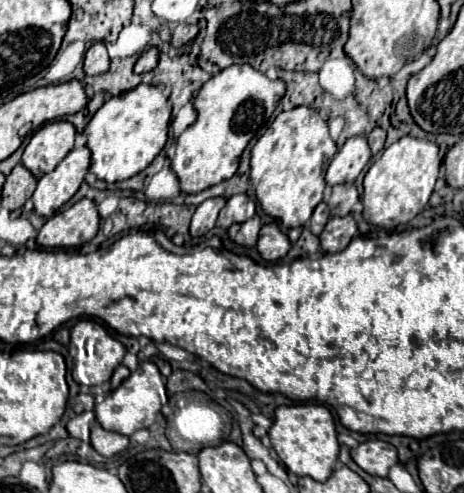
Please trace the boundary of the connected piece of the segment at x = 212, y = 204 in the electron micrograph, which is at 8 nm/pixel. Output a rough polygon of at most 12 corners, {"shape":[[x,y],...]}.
{"shape":[[224,197],[206,199],[192,215],[190,235],[204,237],[216,225]]}

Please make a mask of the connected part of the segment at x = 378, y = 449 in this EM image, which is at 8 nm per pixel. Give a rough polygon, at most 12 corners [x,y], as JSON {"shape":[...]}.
{"shape":[[378,439],[360,443],[350,455],[360,469],[388,477],[398,463],[396,447]]}

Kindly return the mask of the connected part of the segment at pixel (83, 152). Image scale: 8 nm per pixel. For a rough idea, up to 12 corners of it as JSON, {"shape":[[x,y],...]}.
{"shape":[[72,149],[32,195],[52,217],[82,185],[90,149]]}

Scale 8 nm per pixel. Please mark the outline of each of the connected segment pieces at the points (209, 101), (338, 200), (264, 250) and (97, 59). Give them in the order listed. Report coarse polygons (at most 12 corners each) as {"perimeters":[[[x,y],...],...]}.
{"perimeters":[[[250,65],[208,79],[176,141],[182,193],[230,179],[286,93]],[[352,183],[334,185],[330,215],[348,215],[358,201]],[[276,223],[262,225],[256,249],[264,261],[278,261],[290,241]],[[92,43],[84,59],[86,75],[110,67],[106,45]]]}

